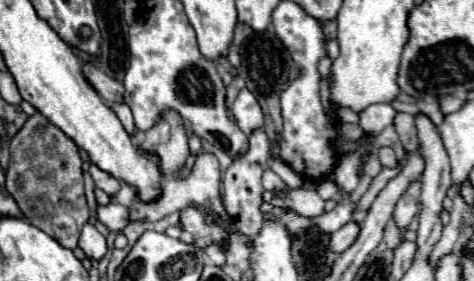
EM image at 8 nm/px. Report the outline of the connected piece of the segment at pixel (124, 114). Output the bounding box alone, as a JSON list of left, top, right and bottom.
[112,102,134,134]

